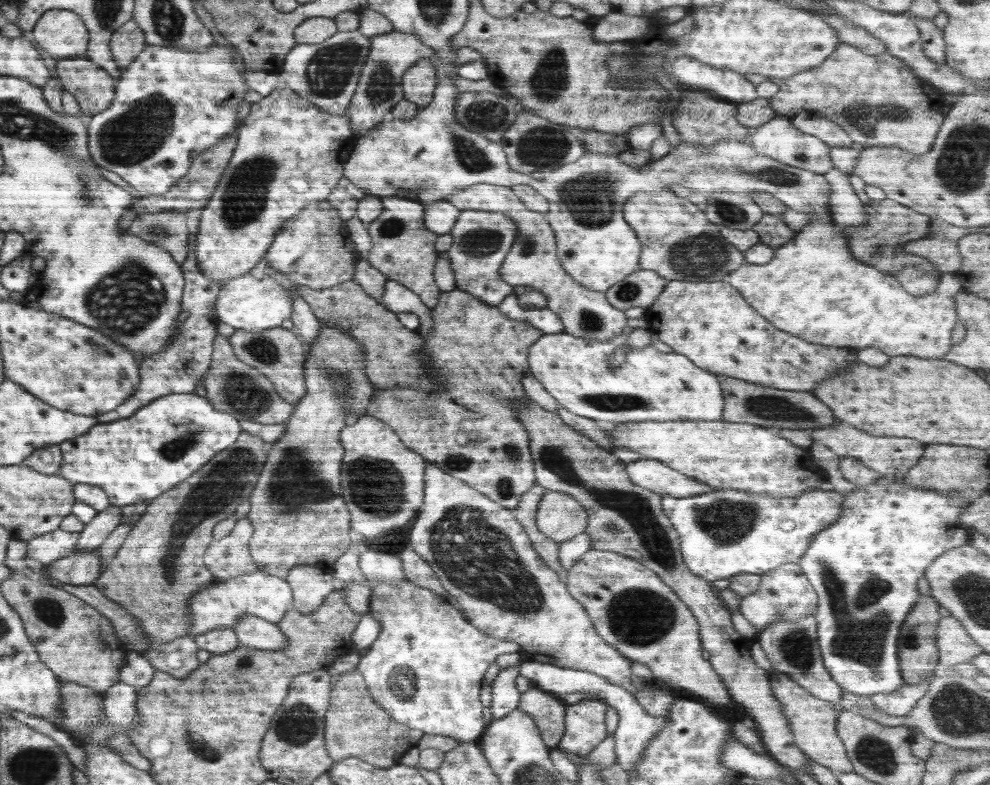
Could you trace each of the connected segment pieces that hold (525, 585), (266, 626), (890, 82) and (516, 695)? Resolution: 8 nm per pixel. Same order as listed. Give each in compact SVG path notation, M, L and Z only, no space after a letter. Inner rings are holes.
M425 461L427 465L424 471L425 487L422 506L424 512L420 510L418 516L415 516L416 522L414 522L412 534L409 534L409 544L413 551L434 570L434 574L438 576L438 580L442 582L447 592L447 597L458 602L456 605L460 606L462 613L468 616L469 623L484 634L490 634L492 638L516 642L525 660L548 663L566 669L584 670L612 685L621 686L638 700L647 714L664 718L670 712L672 702L676 700L674 694L666 690L650 690L650 688L640 690L632 685L633 662L620 655L598 636L582 603L568 592L563 576L554 572L540 558L524 526L518 522L512 510L498 506L497 502L486 498L484 494L478 494L478 490L468 486L465 481L460 481L442 472L432 462Z
M250 615L240 619L233 626L233 631L238 636L238 643L256 650L280 652L290 642L290 639L273 622Z
M840 43L838 48L817 68L793 74L788 78L770 77L768 79L779 86L778 92L768 98L776 115L791 118L802 111L819 112L839 124L852 142L862 145L863 148L896 146L915 156L924 155L931 149L945 119L942 109L938 109L938 106L934 106L932 102L940 98L940 92L920 79L901 58L892 56L888 51L881 55L870 56L855 46Z
M520 663L510 668L501 669L492 685L492 719L504 718L518 709L521 692L516 688L515 681L520 671Z

